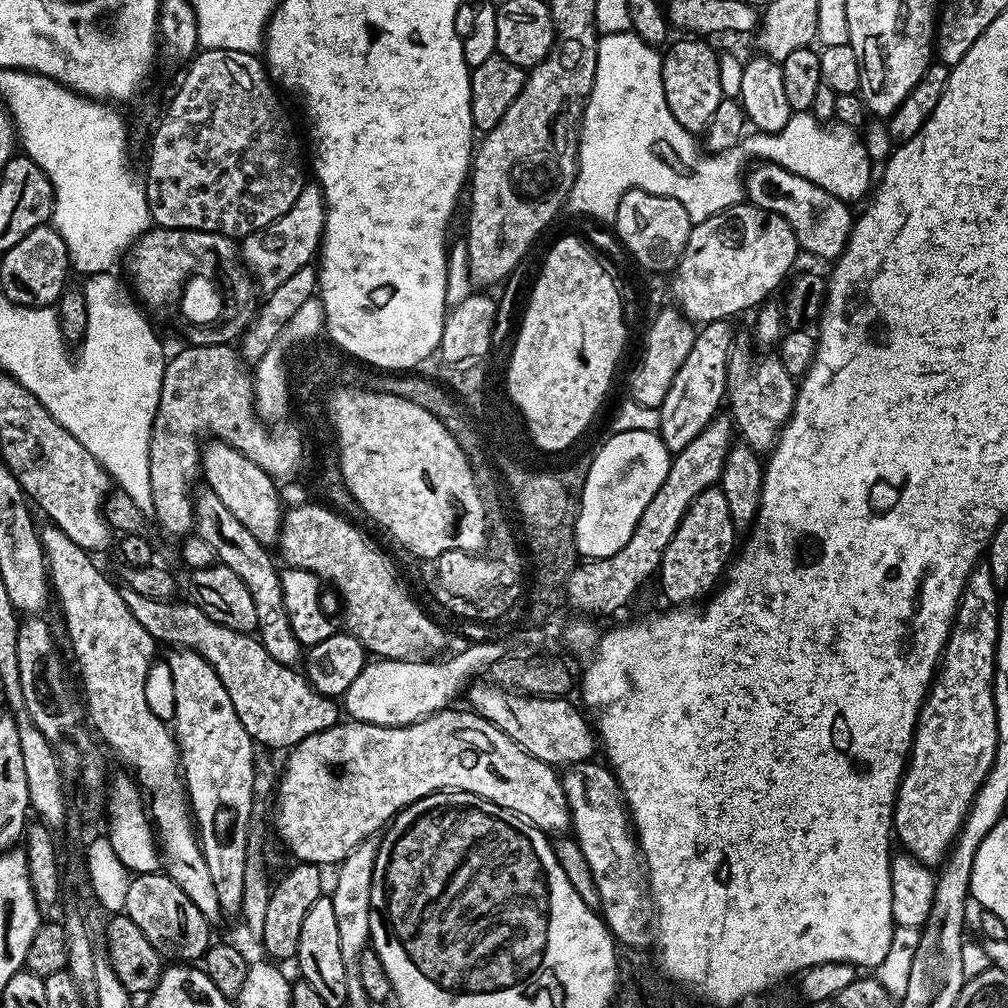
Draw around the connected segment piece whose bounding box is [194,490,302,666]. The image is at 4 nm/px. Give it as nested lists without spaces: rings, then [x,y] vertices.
[[[207,490],[201,492],[201,496],[197,495],[194,500],[195,531],[202,538],[206,538],[206,542],[210,542],[210,546],[214,546],[217,561],[225,564],[230,570],[234,570],[234,574],[238,574],[238,578],[242,578],[242,582],[246,582],[246,590],[250,590],[250,598],[254,598],[254,610],[258,613],[255,635],[262,642],[266,654],[270,654],[270,658],[274,658],[274,662],[282,662],[289,666],[299,665],[299,660],[300,663],[302,660],[302,645],[294,636],[294,630],[290,630],[286,602],[282,600],[280,568],[272,561],[272,556],[268,553],[271,551],[262,542],[258,542],[258,538],[254,538],[254,534],[250,534],[250,530],[246,530],[246,526],[242,526],[242,522],[238,522],[238,518],[234,518],[234,514],[230,514],[230,510],[226,510],[226,506],[219,500],[218,494]]]

